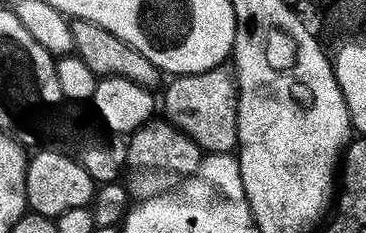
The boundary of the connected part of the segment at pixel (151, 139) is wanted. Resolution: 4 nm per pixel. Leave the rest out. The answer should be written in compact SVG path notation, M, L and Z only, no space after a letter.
M165 118L151 119L150 123L138 128L126 144L126 167L124 185L135 201L156 198L170 192L197 172L204 159L202 148L185 134L169 124Z

